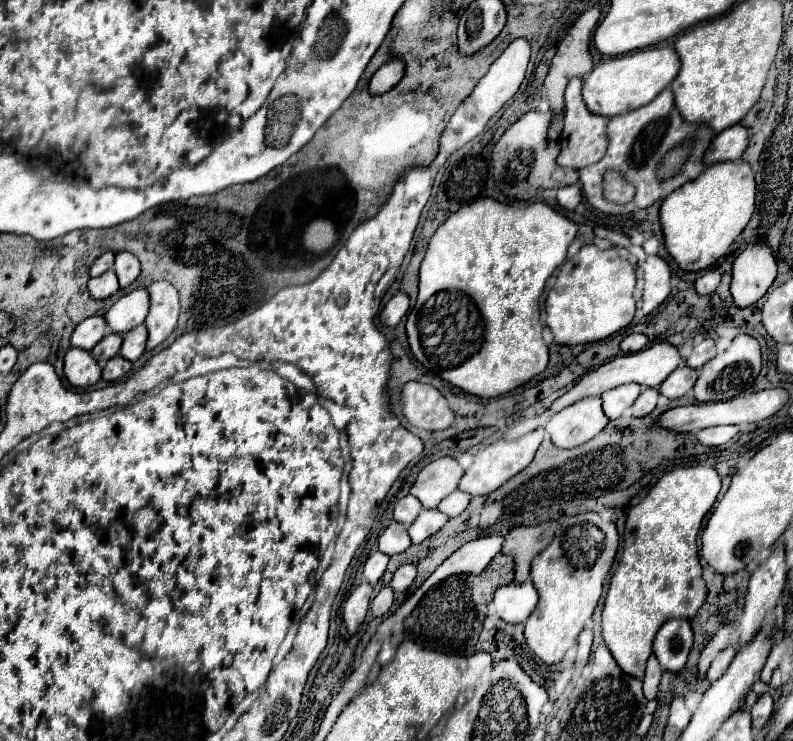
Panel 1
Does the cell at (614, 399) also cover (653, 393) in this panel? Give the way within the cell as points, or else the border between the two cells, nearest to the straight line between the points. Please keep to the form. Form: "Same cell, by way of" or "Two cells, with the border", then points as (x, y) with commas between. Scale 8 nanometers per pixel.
Two cells, with the border (629, 412), (631, 406), (633, 406), (635, 400), (637, 400), (637, 398), (639, 397), (639, 394), (641, 394), (643, 388)

